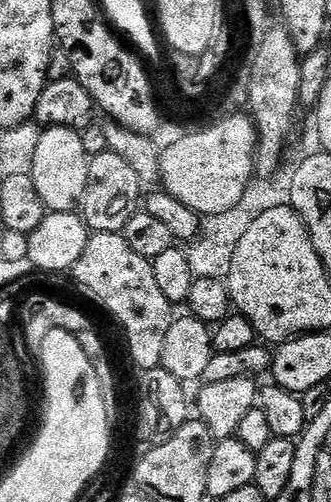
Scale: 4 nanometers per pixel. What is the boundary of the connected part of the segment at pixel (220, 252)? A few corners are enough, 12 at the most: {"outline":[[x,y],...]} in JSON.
{"outline":[[291,181],[252,182],[186,244],[197,279],[226,280],[249,225],[291,202]]}

